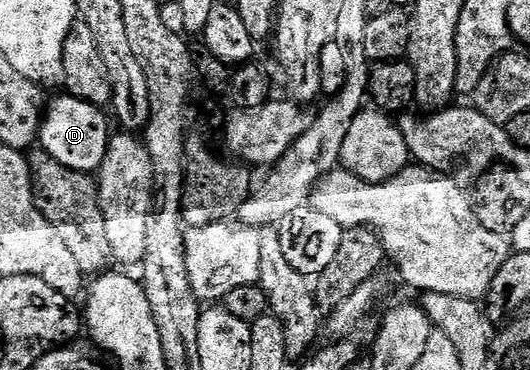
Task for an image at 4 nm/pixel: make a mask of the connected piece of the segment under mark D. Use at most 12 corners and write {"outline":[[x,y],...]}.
{"outline":[[71,95],[49,104],[39,144],[95,174],[106,159],[105,110]]}

